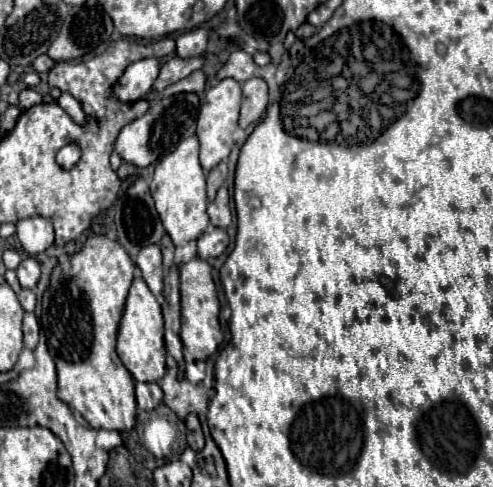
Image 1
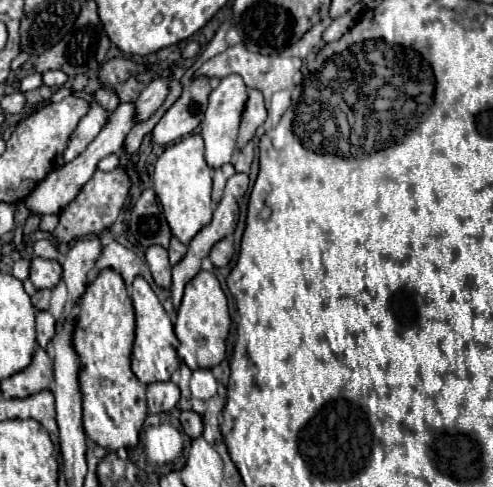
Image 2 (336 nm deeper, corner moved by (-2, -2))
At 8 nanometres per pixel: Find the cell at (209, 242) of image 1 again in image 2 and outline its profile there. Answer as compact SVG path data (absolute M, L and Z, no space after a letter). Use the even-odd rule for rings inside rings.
M223 238L219 240L213 248L211 248L211 254L209 254L209 260L215 264L215 266L227 266L233 258L233 242L229 238Z

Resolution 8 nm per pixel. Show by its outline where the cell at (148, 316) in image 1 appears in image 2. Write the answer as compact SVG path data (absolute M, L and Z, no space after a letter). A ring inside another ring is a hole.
M137 276L133 282L131 290L131 300L135 308L135 318L137 318L137 330L135 330L135 344L133 344L133 356L131 356L131 368L135 376L143 384L151 382L165 382L171 380L171 374L179 368L179 358L177 358L177 336L173 332L173 324L169 314L163 310L161 302L157 300L155 292L151 286Z

